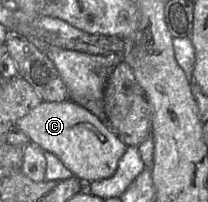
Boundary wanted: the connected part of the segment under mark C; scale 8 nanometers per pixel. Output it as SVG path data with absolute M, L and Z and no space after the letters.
M71 100L44 102L16 122L30 142L44 152L56 155L73 176L85 184L104 180L114 175L127 145L104 121Z

